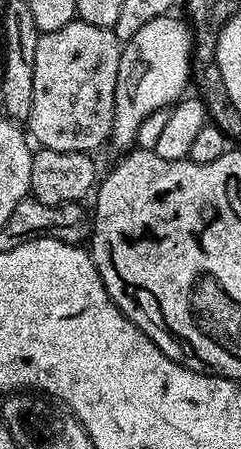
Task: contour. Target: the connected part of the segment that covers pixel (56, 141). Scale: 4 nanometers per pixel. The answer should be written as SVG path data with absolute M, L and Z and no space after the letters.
M78 19L72 20L66 26L62 26L62 30L50 30L37 35L36 49L34 50L34 98L32 99L30 114L26 121L26 132L40 148L92 154L95 153L95 148L100 148L103 144L106 144L106 141L111 137L112 123L114 122L114 90L116 89L116 79L118 78L118 62L120 61L121 47L122 41L116 37L113 29L90 26L90 22L82 22Z

